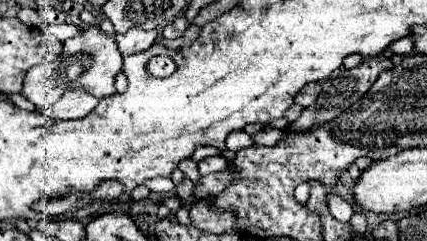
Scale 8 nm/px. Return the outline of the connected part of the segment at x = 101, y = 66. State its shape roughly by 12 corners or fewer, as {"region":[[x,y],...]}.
{"region":[[95,27],[55,63],[29,69],[19,93],[39,109],[67,89],[103,99],[123,57]]}

